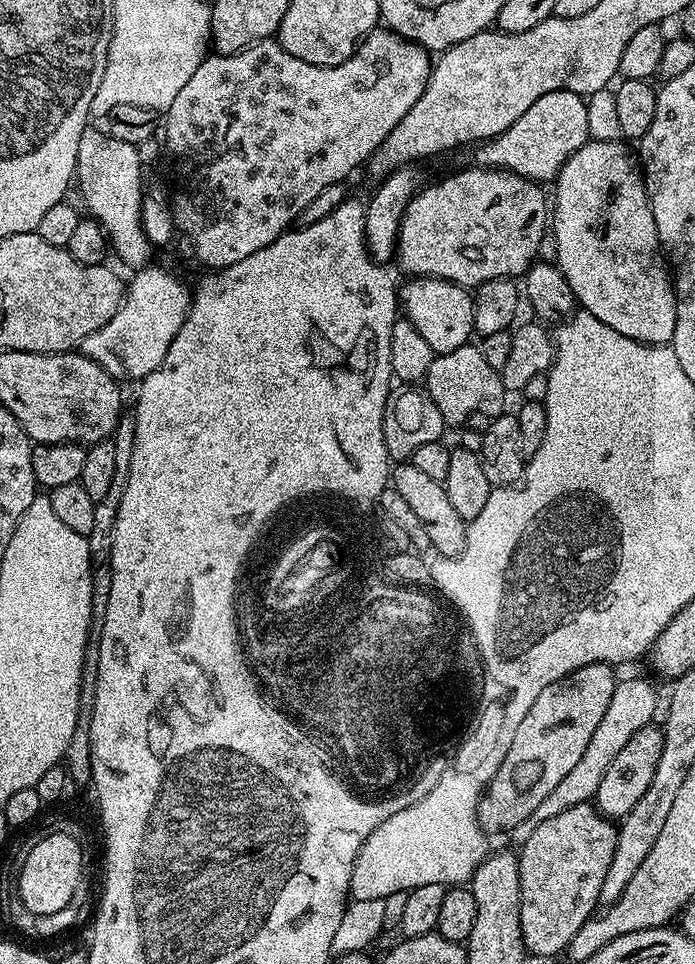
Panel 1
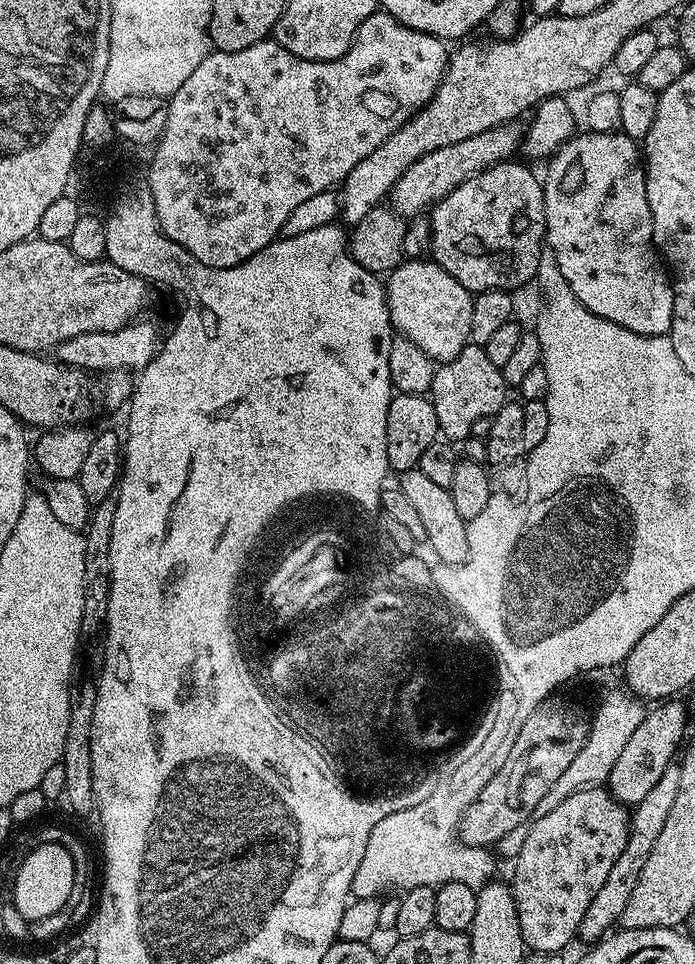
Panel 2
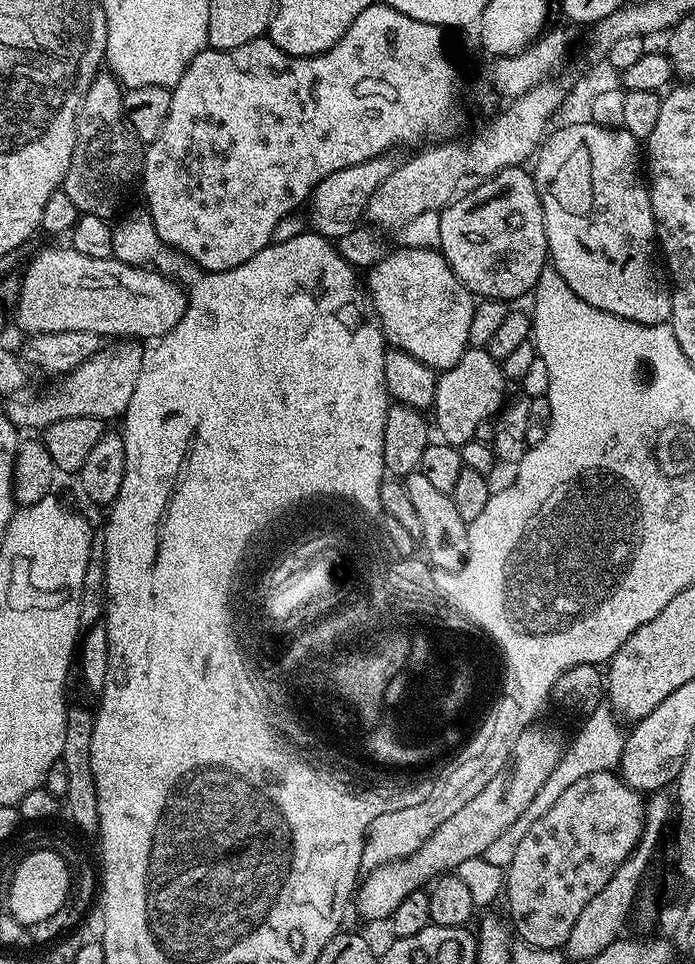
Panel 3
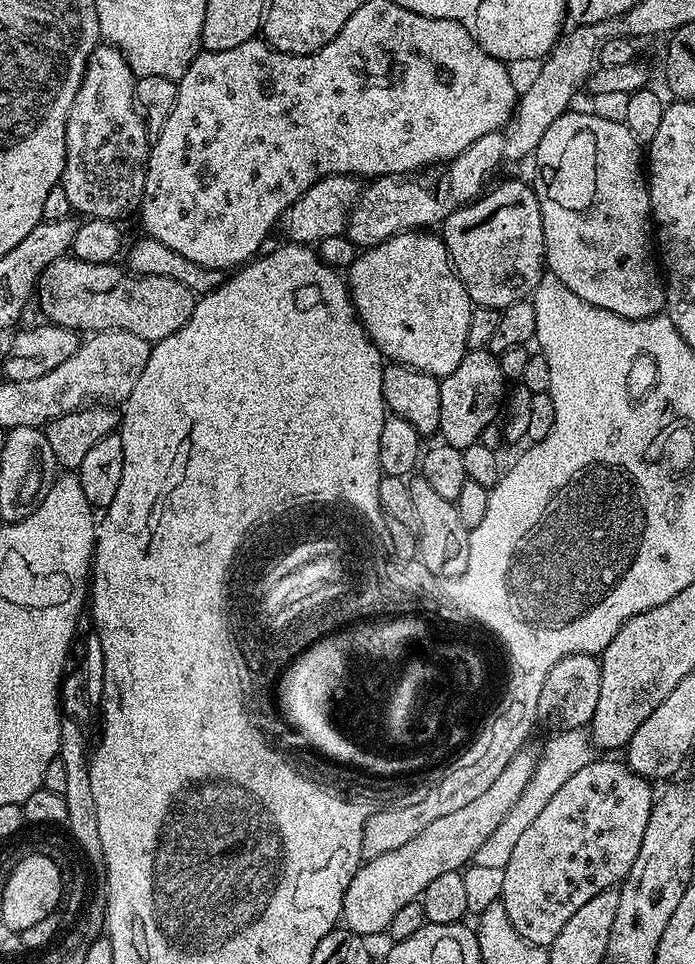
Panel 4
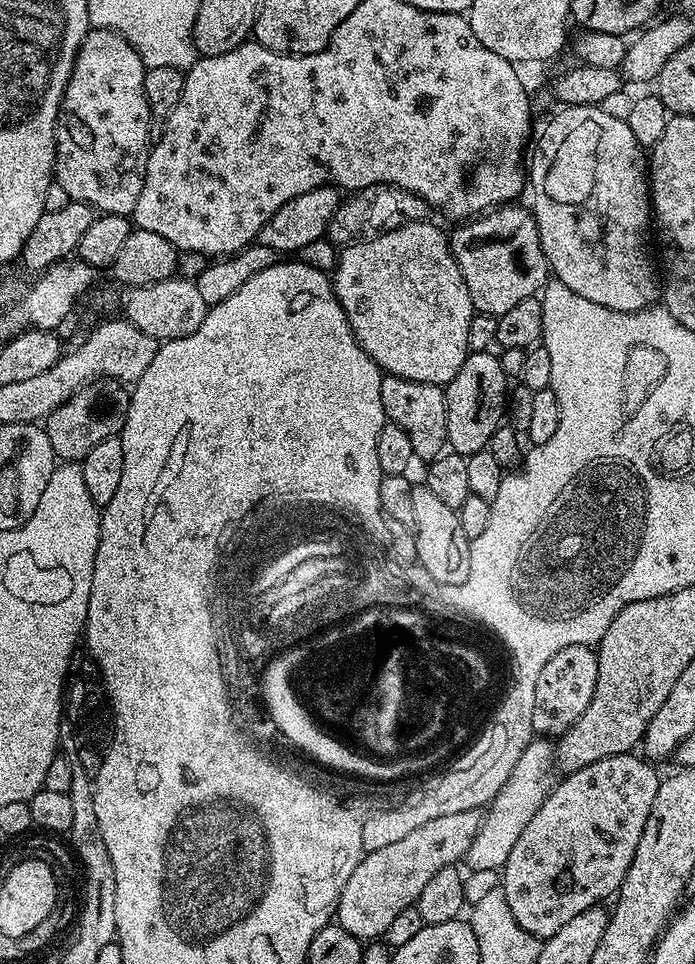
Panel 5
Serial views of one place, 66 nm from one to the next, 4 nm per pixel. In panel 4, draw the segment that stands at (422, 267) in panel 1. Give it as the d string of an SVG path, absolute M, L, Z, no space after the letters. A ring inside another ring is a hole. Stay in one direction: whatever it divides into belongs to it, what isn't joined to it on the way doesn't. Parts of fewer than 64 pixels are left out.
M504 180L497 188L491 188L477 196L475 200L456 208L444 219L442 239L448 248L452 267L466 286L466 294L472 299L473 305L503 310L514 302L529 299L545 274L542 214L531 183Z

